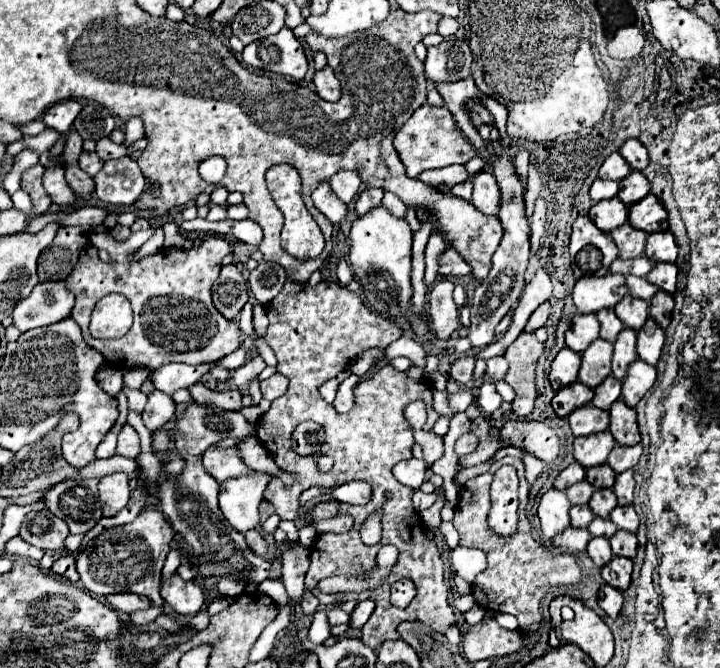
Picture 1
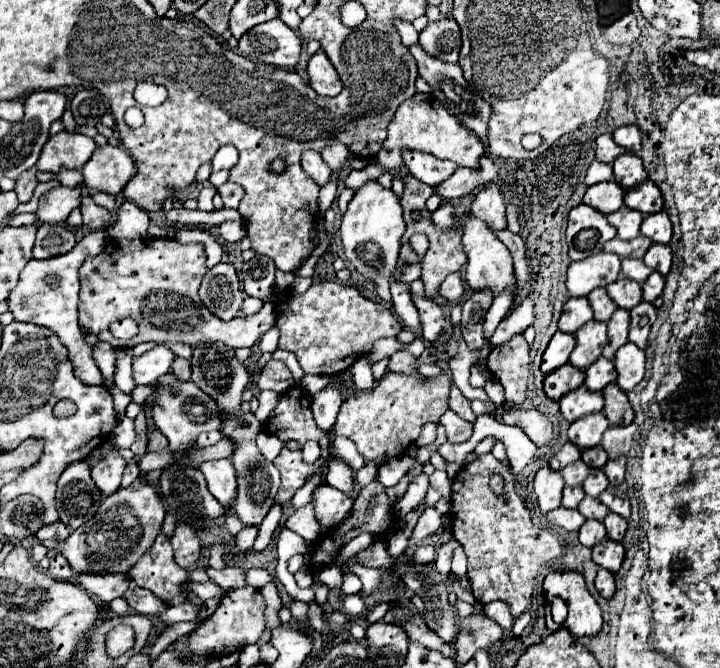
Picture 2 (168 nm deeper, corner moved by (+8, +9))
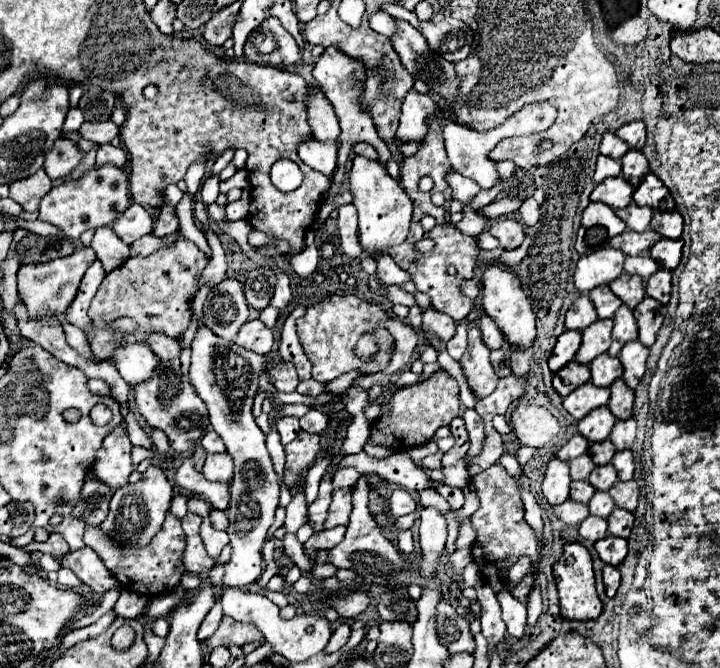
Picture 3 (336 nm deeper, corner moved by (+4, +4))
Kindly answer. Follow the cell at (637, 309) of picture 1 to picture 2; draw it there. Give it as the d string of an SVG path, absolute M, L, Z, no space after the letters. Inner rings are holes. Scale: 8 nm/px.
M618 278L606 290L608 290L608 296L612 298L612 302L624 310L632 310L642 300L640 284L634 280L628 280L628 278Z

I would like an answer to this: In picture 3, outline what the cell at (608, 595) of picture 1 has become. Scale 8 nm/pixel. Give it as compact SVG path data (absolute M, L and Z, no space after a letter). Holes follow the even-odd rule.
M604 565L604 585L606 585L606 595L608 597L614 597L616 595L616 589L620 587L620 573L618 573L618 567L614 565Z

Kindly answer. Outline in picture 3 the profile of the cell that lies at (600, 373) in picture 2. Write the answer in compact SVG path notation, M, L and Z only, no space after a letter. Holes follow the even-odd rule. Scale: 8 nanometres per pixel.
M602 353L590 363L592 371L592 383L598 387L610 387L618 377L622 377L622 363L618 357L610 357L608 353Z

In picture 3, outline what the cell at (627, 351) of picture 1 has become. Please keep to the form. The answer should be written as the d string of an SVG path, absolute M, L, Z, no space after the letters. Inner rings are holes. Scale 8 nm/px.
M622 305L618 309L618 313L614 315L614 331L612 331L612 345L608 349L608 353L612 357L616 357L620 353L620 349L628 343L628 341L634 341L638 339L638 325L636 325L636 319L632 315L632 311Z

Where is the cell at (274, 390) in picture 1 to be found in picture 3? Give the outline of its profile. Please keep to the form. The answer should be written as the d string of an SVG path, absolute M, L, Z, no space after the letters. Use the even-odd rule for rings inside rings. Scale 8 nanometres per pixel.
M282 361L282 363L276 363L276 365L270 369L270 383L272 383L278 391L290 393L290 391L296 391L296 385L298 385L300 381L298 381L298 375L296 375L294 365L288 363L288 361Z

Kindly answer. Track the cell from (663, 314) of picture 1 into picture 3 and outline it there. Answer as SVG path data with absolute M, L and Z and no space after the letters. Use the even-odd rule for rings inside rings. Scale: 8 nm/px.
M658 269L656 275L652 275L646 283L648 297L652 297L652 299L660 301L662 305L666 305L668 299L670 299L670 279L672 279L670 269Z

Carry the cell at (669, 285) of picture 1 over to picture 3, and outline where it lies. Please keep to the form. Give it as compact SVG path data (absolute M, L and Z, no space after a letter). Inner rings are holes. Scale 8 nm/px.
M660 239L654 247L652 247L652 259L664 267L664 269L676 269L680 263L680 255L682 255L682 239L676 241L668 241L668 239Z

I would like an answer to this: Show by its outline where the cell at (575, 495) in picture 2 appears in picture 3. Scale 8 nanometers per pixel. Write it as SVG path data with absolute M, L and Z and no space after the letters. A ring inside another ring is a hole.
M572 481L570 483L570 497L578 503L588 503L596 489L592 489L590 481Z

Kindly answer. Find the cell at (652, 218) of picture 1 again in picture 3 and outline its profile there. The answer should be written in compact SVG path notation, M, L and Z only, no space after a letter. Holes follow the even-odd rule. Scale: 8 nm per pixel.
M648 173L644 177L644 181L636 187L634 201L638 205L648 205L648 207L652 207L656 211L672 211L672 209L676 209L670 191L666 189L666 185L654 173Z

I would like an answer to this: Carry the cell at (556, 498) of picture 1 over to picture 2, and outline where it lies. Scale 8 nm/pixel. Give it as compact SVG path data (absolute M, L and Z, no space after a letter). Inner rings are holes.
M544 466L536 472L534 478L534 494L538 500L538 508L542 514L554 510L560 506L562 500L562 488L564 488L564 480L560 476L560 472L552 470L550 466Z

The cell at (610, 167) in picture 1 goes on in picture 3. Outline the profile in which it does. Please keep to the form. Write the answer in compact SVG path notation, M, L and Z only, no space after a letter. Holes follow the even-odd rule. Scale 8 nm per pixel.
M610 131L604 133L602 145L600 145L600 153L602 153L602 155L608 155L608 157L612 157L612 159L620 159L628 149L630 149L630 147L628 147L626 141L622 141L620 137L616 137L616 135L610 133Z

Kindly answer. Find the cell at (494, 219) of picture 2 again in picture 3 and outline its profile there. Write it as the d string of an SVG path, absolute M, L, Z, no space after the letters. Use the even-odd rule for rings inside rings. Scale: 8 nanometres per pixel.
M504 217L496 219L496 223L492 223L488 231L500 241L502 249L516 249L524 241L522 225L518 221L510 221L510 219L504 219Z

